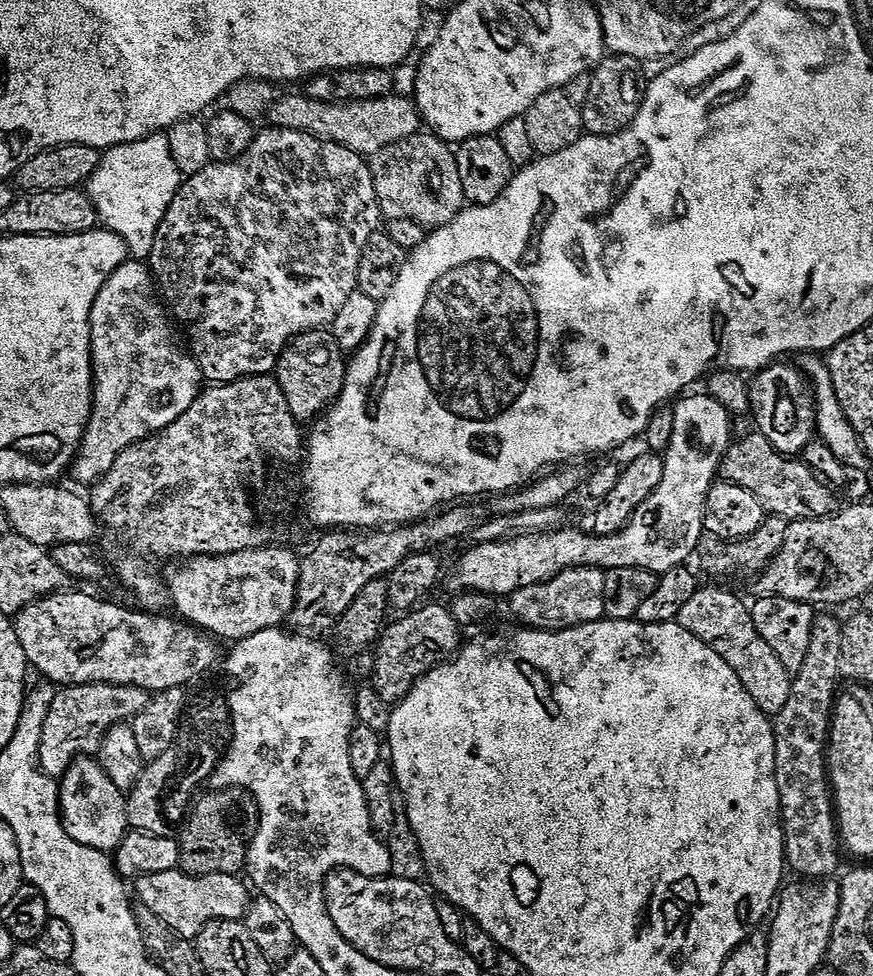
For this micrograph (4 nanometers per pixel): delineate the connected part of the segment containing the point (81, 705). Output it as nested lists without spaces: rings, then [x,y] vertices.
[[[91,682],[73,684],[59,689],[54,698],[54,706],[50,706],[50,714],[46,718],[46,726],[40,729],[40,767],[45,772],[62,774],[72,765],[72,760],[81,751],[80,740],[92,740],[103,737],[113,724],[121,719],[123,712],[135,713],[145,703],[145,689],[137,686],[121,686],[118,683]]]

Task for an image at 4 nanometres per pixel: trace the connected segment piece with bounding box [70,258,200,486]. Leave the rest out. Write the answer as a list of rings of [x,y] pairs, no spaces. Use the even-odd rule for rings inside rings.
[[[129,258],[129,259],[125,260],[124,264],[115,268],[114,271],[110,274],[110,278],[108,279],[108,281],[106,281],[104,283],[104,285],[102,286],[102,290],[98,294],[98,298],[96,299],[96,305],[93,306],[93,308],[92,308],[92,323],[91,323],[91,325],[92,325],[92,362],[94,365],[94,403],[90,409],[90,415],[88,417],[88,425],[86,426],[86,430],[84,431],[84,437],[82,438],[82,442],[80,443],[80,447],[79,447],[79,449],[78,449],[78,451],[77,451],[77,453],[70,465],[70,476],[71,476],[71,472],[72,472],[73,478],[76,479],[77,482],[80,484],[88,484],[87,486],[95,485],[96,481],[103,478],[103,476],[105,476],[105,474],[110,470],[110,466],[112,466],[114,464],[117,457],[119,457],[121,455],[121,453],[123,453],[125,451],[125,449],[129,448],[130,445],[135,444],[136,441],[138,441],[138,440],[145,439],[145,437],[147,437],[149,434],[155,433],[157,430],[159,430],[161,428],[167,428],[168,425],[173,424],[175,422],[175,420],[177,420],[177,418],[180,417],[180,415],[182,414],[182,412],[184,410],[185,405],[188,404],[188,402],[190,400],[190,392],[187,392],[186,389],[180,388],[176,392],[176,380],[178,383],[184,384],[187,382],[187,380],[196,380],[200,376],[199,362],[196,361],[195,358],[192,357],[191,354],[188,353],[187,350],[184,349],[183,346],[180,345],[178,341],[176,341],[176,336],[174,333],[172,333],[173,321],[170,319],[170,316],[169,316],[170,321],[168,321],[168,316],[166,313],[164,313],[163,306],[160,305],[158,301],[156,301],[156,296],[158,297],[158,288],[157,288],[157,285],[154,283],[154,276],[153,276],[153,273],[150,271],[149,265],[147,268],[147,266],[144,265],[142,261],[135,260],[135,258]]]

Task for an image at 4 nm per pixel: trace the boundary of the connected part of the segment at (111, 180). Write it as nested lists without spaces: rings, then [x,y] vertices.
[[[159,134],[145,135],[145,140],[132,138],[129,144],[116,144],[109,152],[105,151],[100,157],[100,165],[94,170],[87,181],[86,191],[92,197],[92,203],[101,221],[113,220],[116,224],[128,224],[128,228],[136,236],[148,240],[156,231],[161,231],[164,215],[170,206],[170,202],[176,197],[182,183],[181,165],[176,163],[176,157],[172,152],[172,141],[168,136]]]

